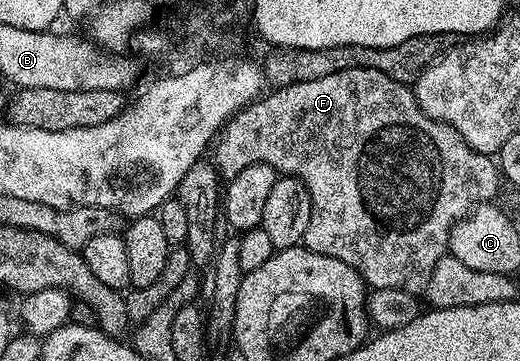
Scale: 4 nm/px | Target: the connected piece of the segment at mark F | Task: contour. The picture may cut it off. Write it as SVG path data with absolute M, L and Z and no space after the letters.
M345 68L341 72L333 72L333 76L321 76L321 80L298 82L272 89L250 102L248 106L236 112L221 127L213 139L213 165L220 179L226 180L237 176L241 168L249 168L253 164L269 164L280 175L294 176L303 183L311 198L311 219L303 234L302 245L307 249L333 256L333 260L341 260L341 264L349 264L360 274L368 287L375 290L403 290L406 294L422 295L433 276L433 268L437 268L437 260L441 260L451 244L451 230L460 218L467 217L477 206L492 201L491 198L499 190L501 171L496 159L490 154L477 152L448 122L438 122L427 115L417 104L415 91L406 82L398 82L385 72L377 72L377 68Z

